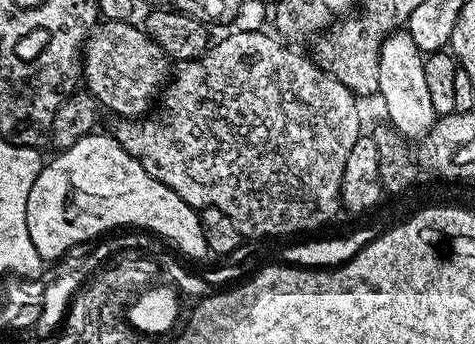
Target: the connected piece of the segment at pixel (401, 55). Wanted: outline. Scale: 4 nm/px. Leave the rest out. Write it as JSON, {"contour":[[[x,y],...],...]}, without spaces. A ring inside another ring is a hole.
{"contour":[[[395,30],[392,36],[383,36],[383,44],[379,47],[378,95],[383,96],[383,104],[387,107],[386,119],[401,135],[408,138],[426,136],[437,119],[425,83],[423,61],[424,57],[408,31]]]}

